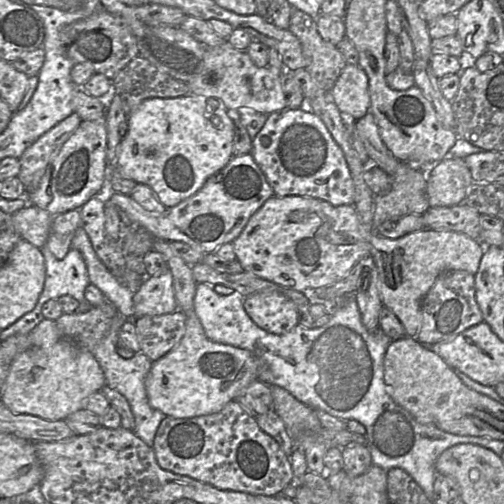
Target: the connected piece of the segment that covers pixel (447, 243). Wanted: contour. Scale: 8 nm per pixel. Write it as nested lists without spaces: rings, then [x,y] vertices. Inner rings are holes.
[[[421,229],[397,239],[389,239],[374,233],[373,230],[372,257],[378,272],[378,291],[383,306],[397,316],[408,337],[416,337],[421,327],[421,302],[436,279],[442,273],[453,270],[462,270],[475,275],[483,253],[484,244],[459,232]]]

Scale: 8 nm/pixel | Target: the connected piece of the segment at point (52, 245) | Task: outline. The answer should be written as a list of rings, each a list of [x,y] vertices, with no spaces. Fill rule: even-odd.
[[[77,209],[53,217],[46,246],[57,259],[61,260],[67,255],[74,234],[80,227],[82,227],[82,218]]]

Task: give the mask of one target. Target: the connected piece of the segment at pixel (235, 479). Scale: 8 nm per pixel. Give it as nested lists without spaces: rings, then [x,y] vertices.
[[[235,400],[227,403],[219,412],[210,415],[181,419],[166,416],[156,431],[153,450],[162,469],[221,490],[276,496],[282,495],[282,491],[293,480],[290,456],[271,436],[260,429],[256,419]]]

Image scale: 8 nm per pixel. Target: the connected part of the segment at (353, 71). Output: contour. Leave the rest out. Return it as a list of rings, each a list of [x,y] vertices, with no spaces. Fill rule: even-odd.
[[[347,64],[329,93],[349,121],[356,121],[370,111],[369,79],[359,65]]]

